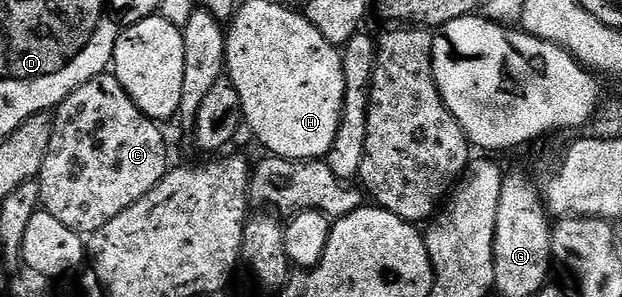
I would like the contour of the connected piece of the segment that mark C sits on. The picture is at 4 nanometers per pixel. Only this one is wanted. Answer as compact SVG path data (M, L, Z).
M103 74L84 82L58 105L53 117L52 142L38 171L36 185L44 211L64 222L64 226L73 232L93 234L100 230L100 226L108 226L116 214L128 210L128 206L147 196L166 177L171 167L166 136L158 129L161 127L139 110L113 74Z

